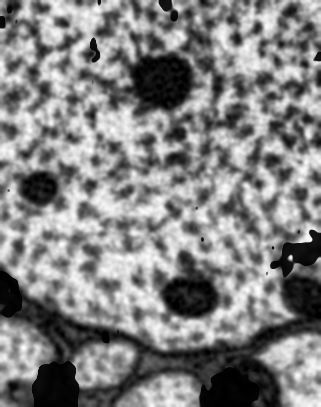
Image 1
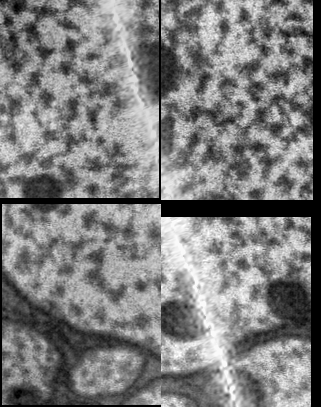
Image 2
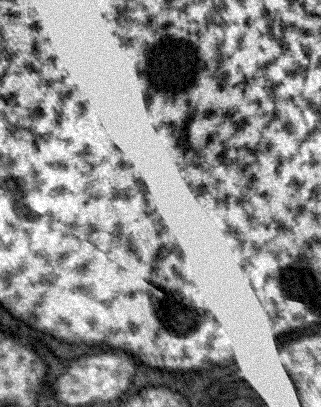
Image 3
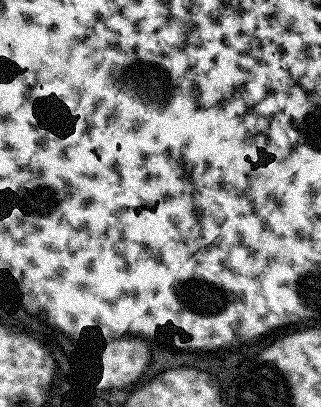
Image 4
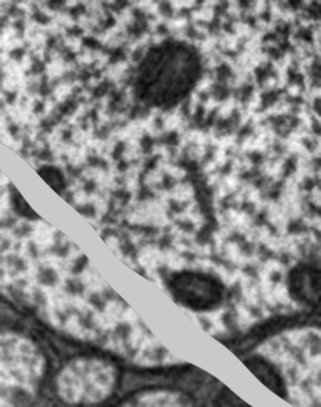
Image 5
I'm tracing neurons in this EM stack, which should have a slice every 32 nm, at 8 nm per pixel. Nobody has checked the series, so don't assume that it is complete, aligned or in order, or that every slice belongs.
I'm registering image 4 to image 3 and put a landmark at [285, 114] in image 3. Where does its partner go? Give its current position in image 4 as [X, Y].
[267, 130]

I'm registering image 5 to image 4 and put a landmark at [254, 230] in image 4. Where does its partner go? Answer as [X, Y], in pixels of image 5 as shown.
[247, 223]

